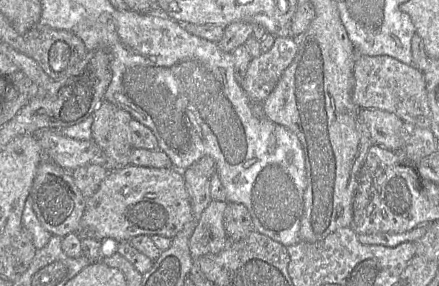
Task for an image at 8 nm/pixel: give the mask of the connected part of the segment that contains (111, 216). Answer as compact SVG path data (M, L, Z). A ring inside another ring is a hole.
M127 165L110 171L98 190L86 200L85 211L80 221L81 231L78 231L78 234L81 237L94 237L104 241L107 247L109 247L109 242L129 242L139 235L160 235L173 239L191 219L192 208L185 187L183 171L174 167L151 168Z

